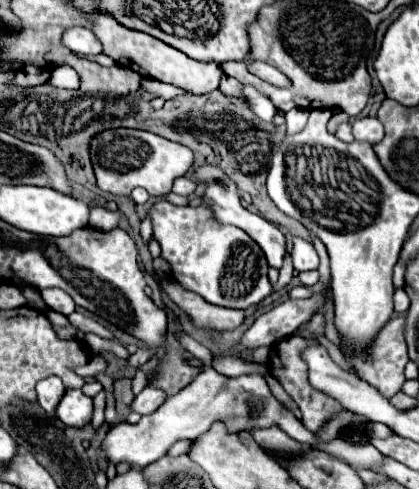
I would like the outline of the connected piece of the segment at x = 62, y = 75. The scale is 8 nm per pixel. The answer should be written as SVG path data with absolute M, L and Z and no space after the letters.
M72 66L52 68L50 84L58 86L58 88L78 88L80 86L80 76L78 76L78 72Z

